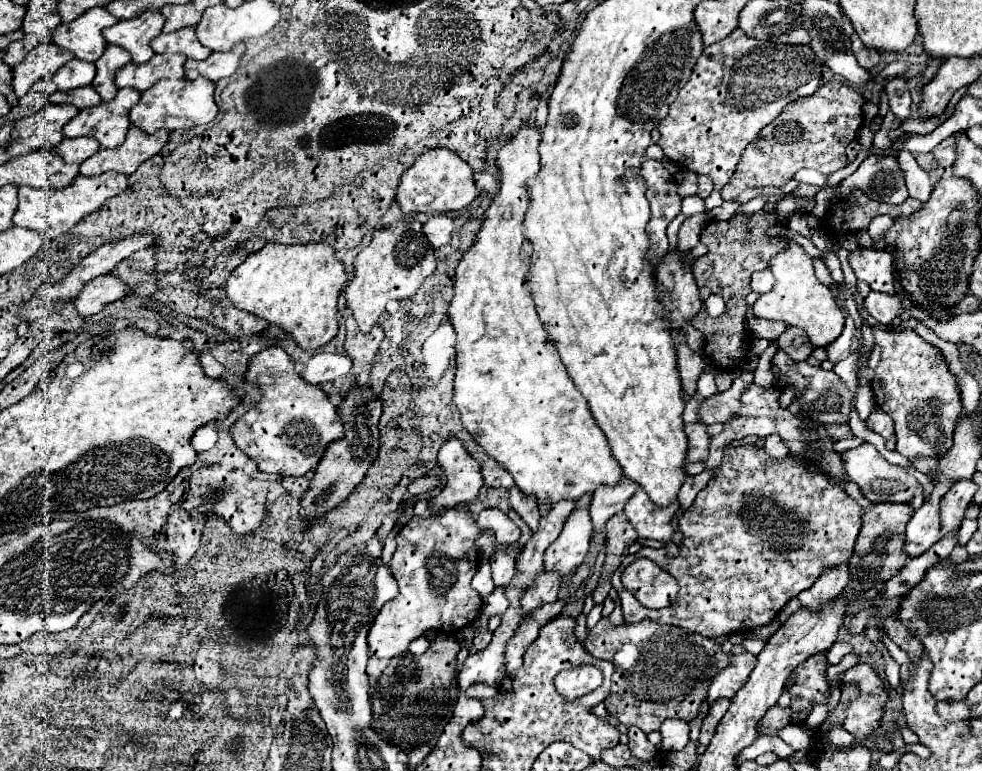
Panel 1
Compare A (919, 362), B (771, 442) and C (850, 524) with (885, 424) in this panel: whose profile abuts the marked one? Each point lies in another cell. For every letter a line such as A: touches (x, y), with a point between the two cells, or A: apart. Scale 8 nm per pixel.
A: touches (892, 422)
B: apart
C: apart

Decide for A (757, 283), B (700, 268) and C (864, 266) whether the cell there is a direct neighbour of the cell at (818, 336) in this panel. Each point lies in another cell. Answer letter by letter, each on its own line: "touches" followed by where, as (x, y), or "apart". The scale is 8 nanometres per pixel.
A: touches (774, 281)
B: touches (778, 252)
C: apart

